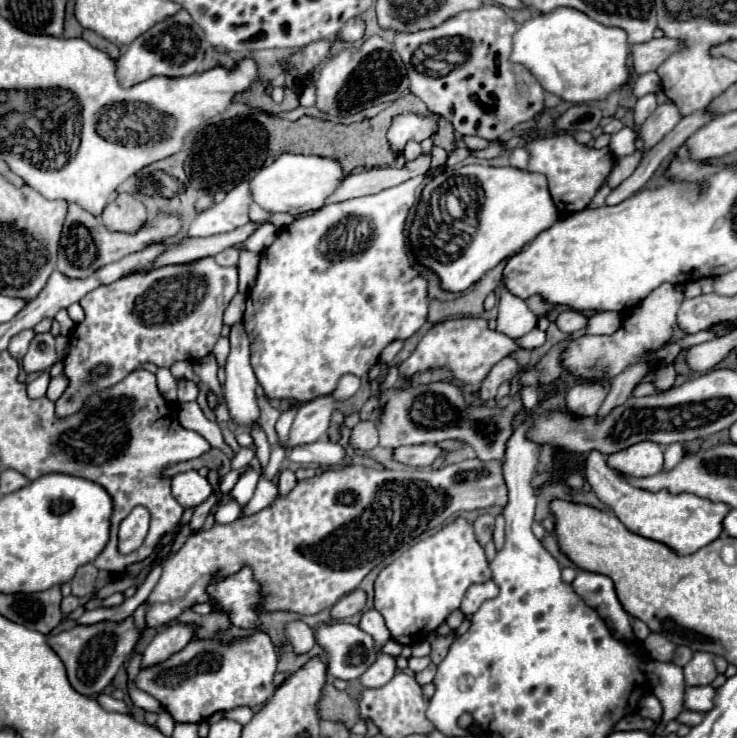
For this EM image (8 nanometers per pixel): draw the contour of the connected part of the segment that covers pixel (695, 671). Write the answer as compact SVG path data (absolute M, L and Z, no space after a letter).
M695 652L691 662L683 668L687 686L707 686L715 680L717 670L713 664L713 656L707 652Z

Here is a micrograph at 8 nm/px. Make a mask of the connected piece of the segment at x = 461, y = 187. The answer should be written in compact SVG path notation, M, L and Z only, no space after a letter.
M463 166L463 168L457 168L457 194L465 214L463 218L453 218L445 208L445 198L447 198L447 192L451 190L453 180L455 180L453 172L447 172L425 184L421 192L421 200L417 204L413 224L409 228L409 246L415 260L439 276L441 290L459 294L467 290L469 286L473 286L487 270L495 268L501 260L513 256L521 246L531 242L535 236L539 236L539 232L551 228L557 220L557 208L551 200L547 178L543 174L531 174L511 166L505 166L505 168Z

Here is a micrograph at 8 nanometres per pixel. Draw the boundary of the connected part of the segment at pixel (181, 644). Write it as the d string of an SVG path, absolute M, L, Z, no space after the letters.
M169 624L161 628L161 632L151 640L151 644L143 652L143 668L155 666L167 660L171 654L183 650L195 638L195 624Z

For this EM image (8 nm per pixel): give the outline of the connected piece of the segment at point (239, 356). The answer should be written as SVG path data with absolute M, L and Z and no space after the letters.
M243 324L231 326L231 352L225 364L225 404L235 424L251 430L259 422L259 408L255 398L257 378L249 364L249 338Z

